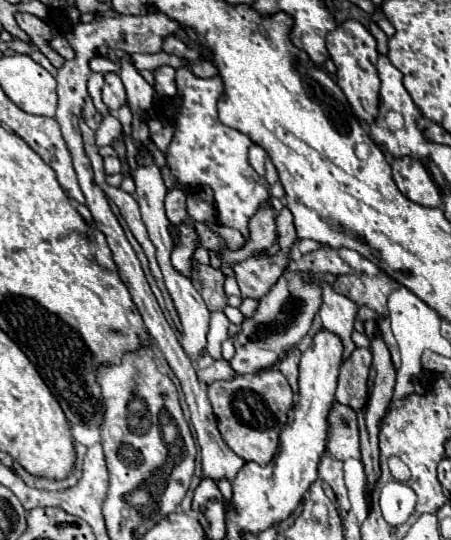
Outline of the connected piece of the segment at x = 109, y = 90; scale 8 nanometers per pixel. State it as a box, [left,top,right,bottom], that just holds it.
[102,73,126,111]

